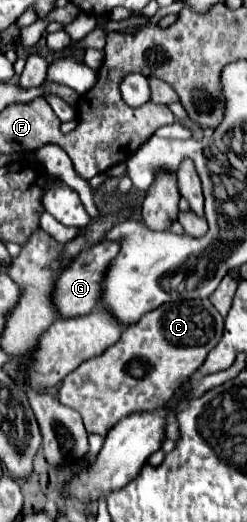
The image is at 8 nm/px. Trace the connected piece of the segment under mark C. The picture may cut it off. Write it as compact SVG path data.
M209 299L165 303L127 327L121 339L107 351L87 359L87 363L69 373L61 383L59 401L83 417L89 435L105 437L119 419L133 411L161 407L203 365L203 359L219 343L221 335L223 317Z

